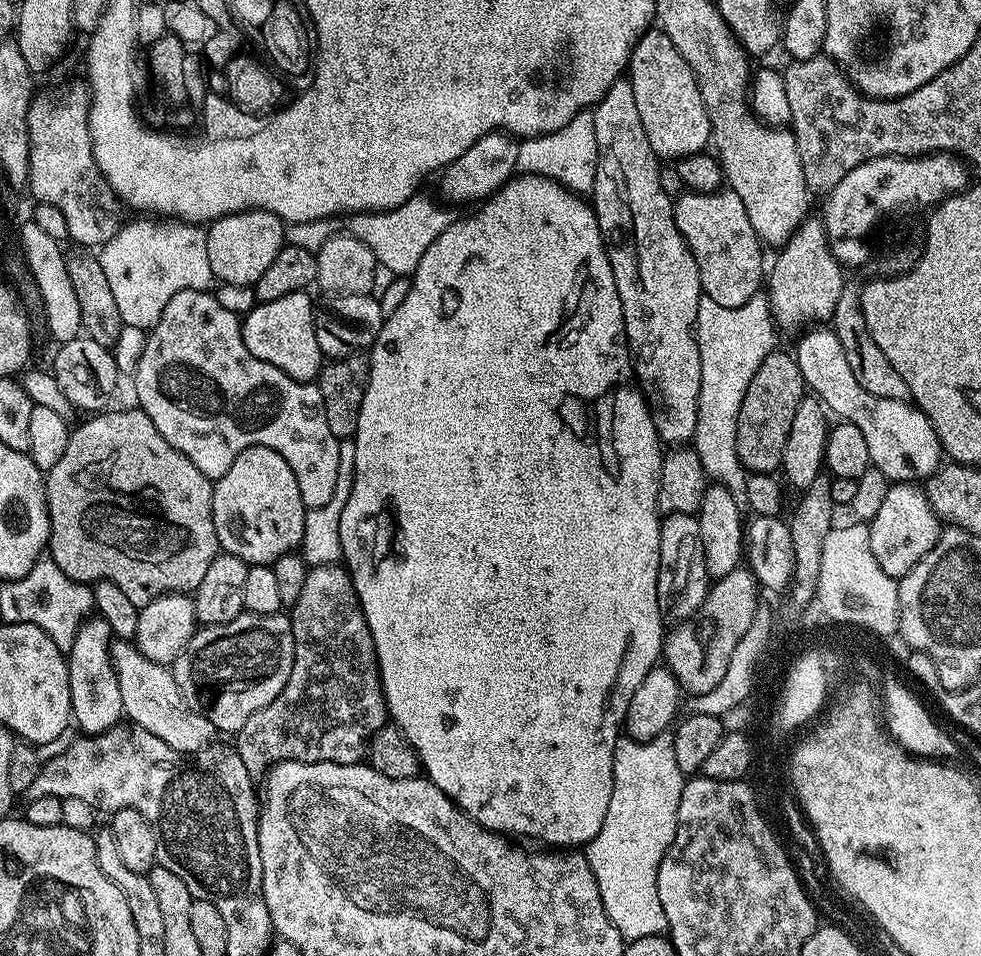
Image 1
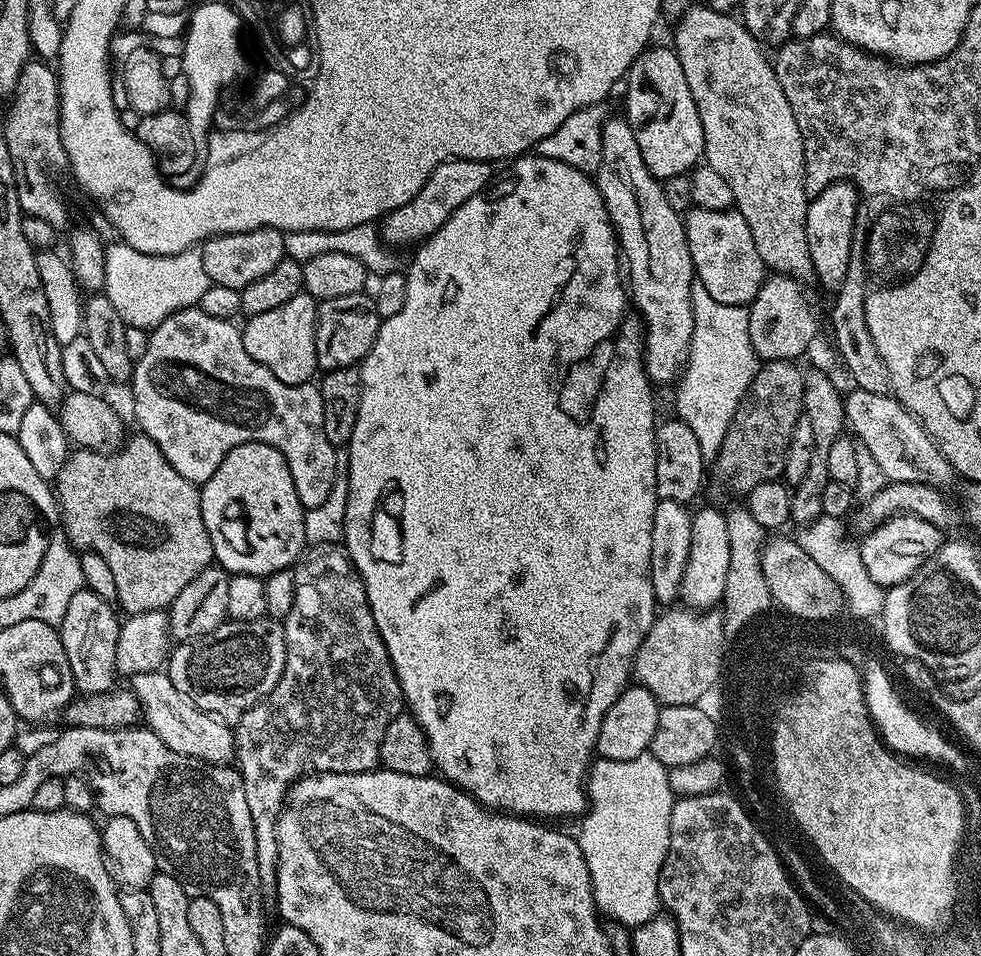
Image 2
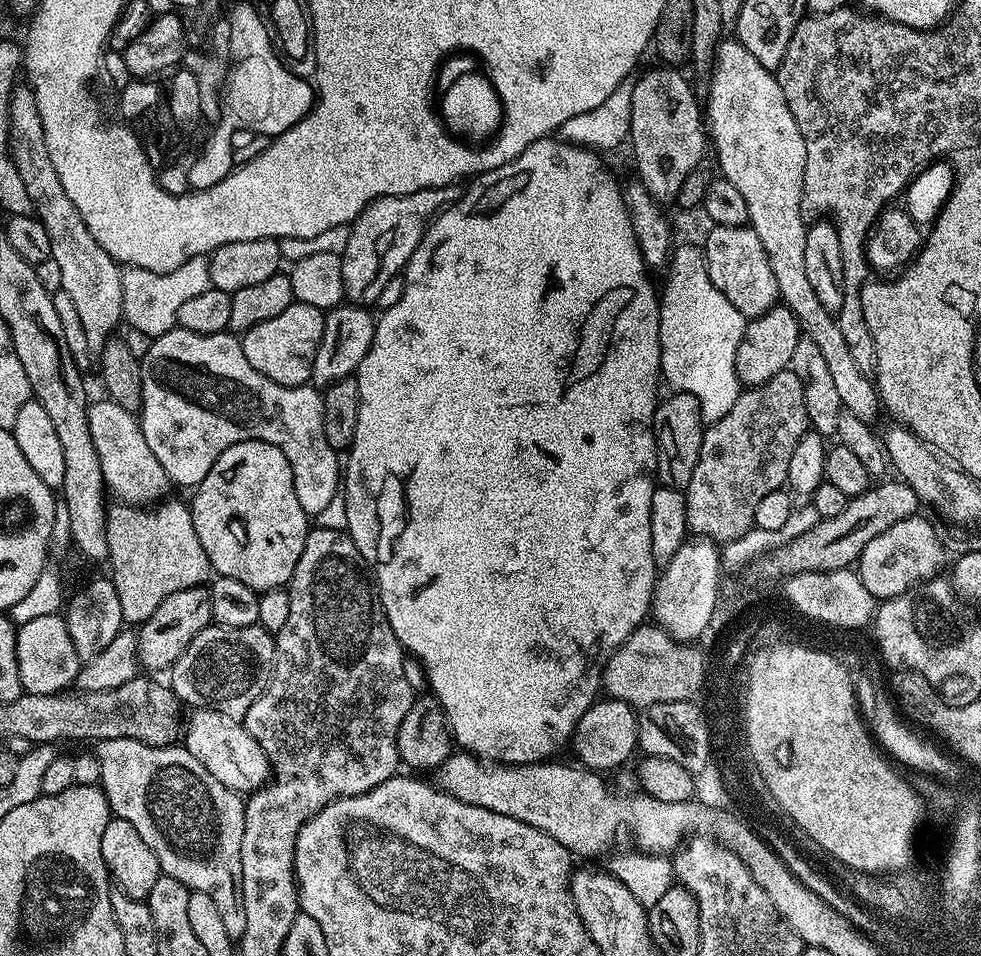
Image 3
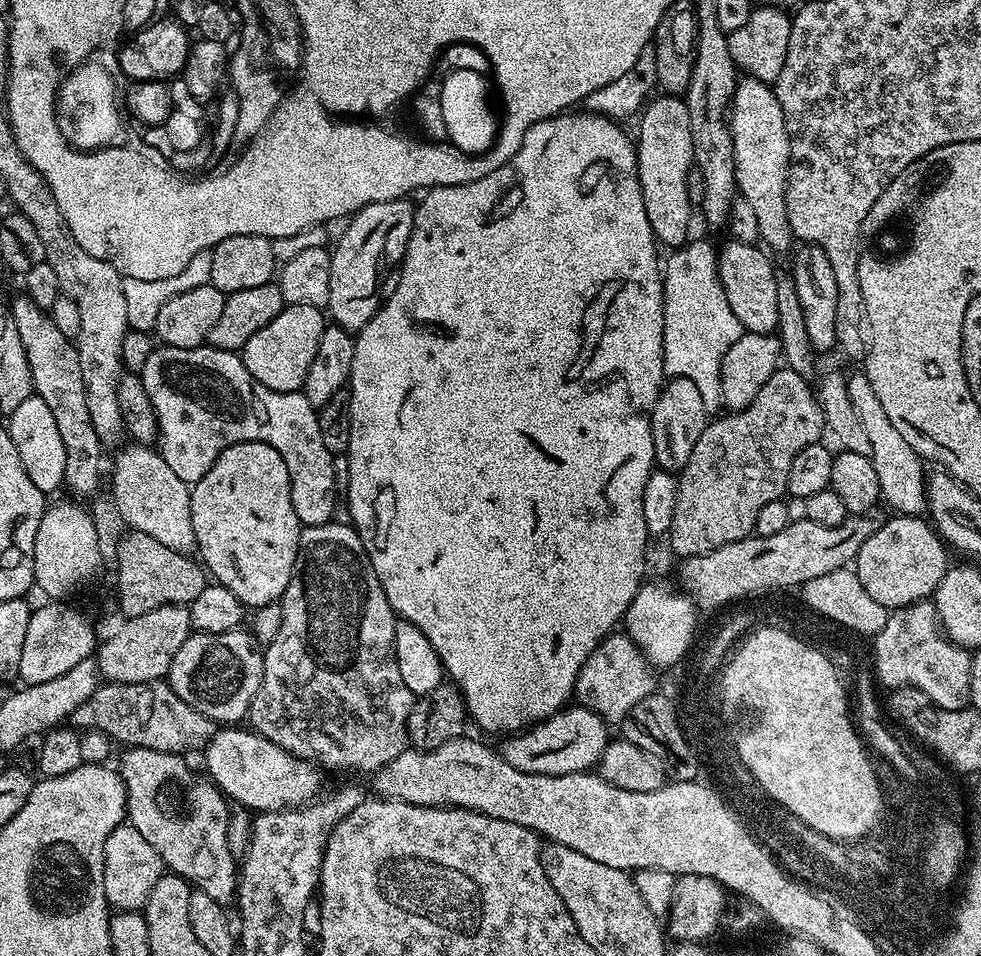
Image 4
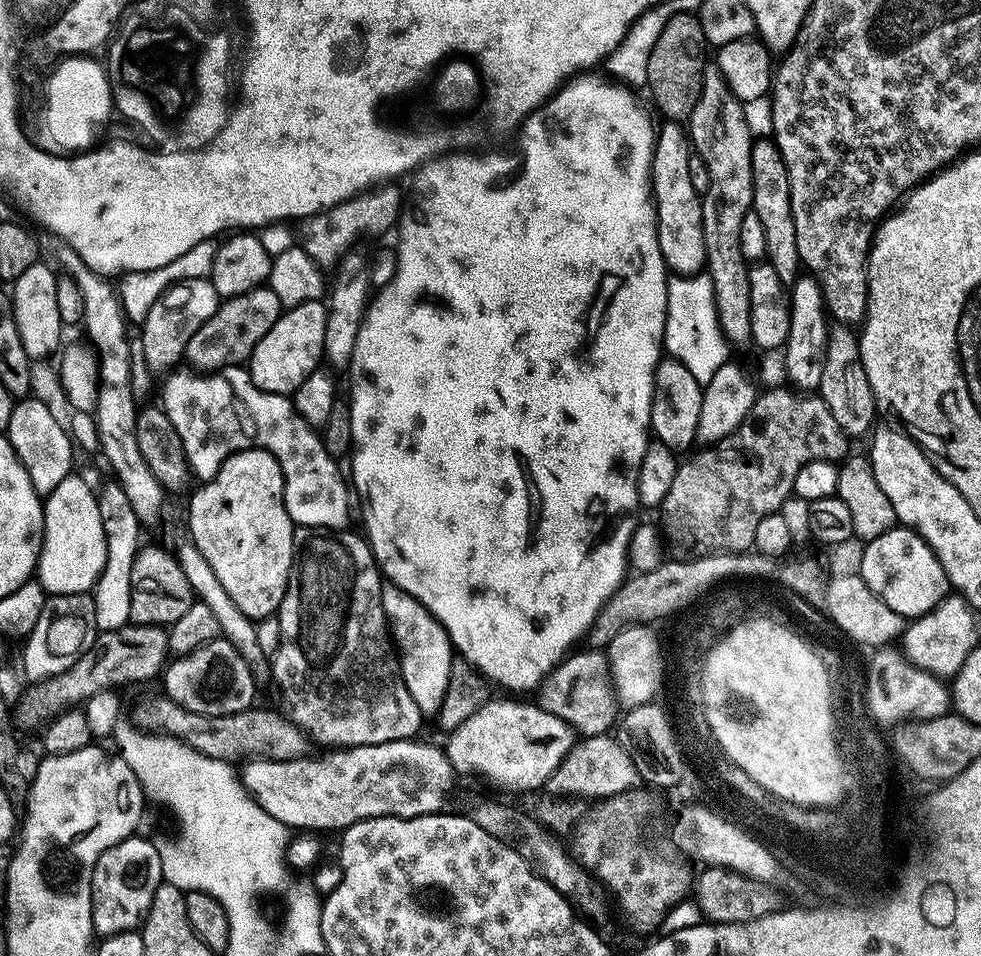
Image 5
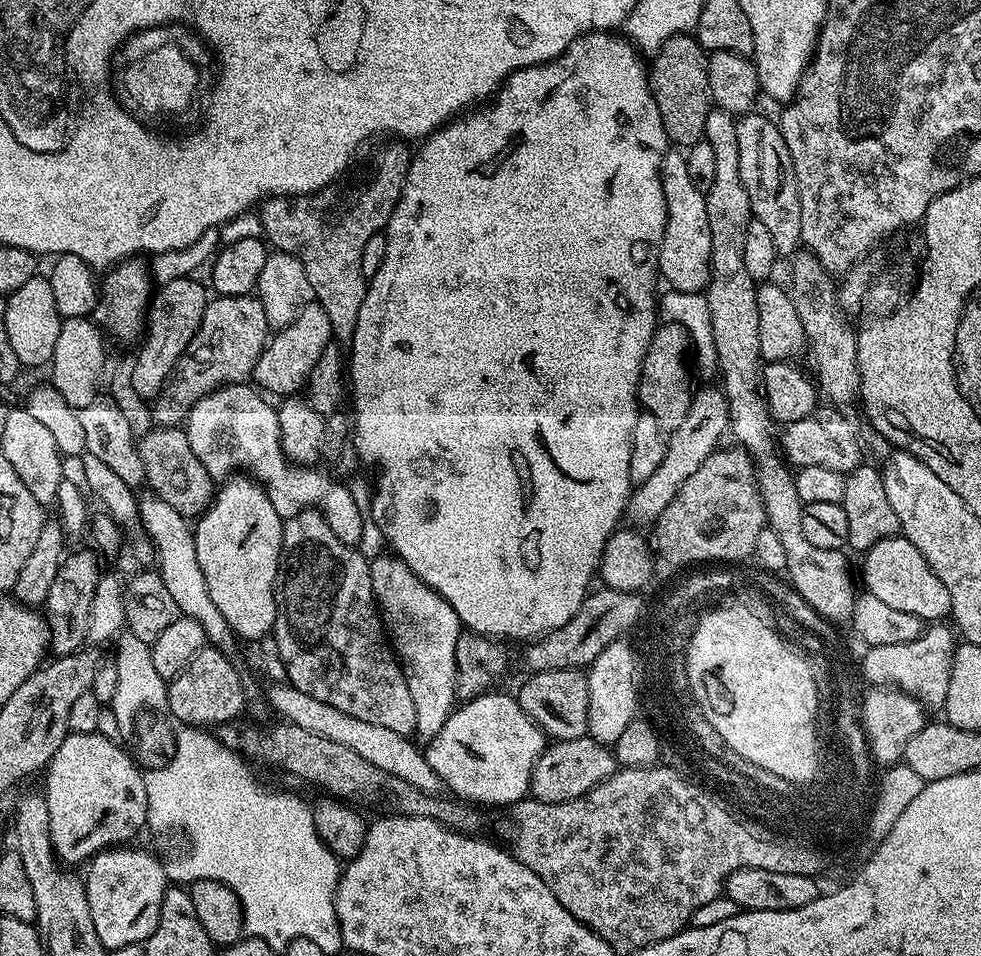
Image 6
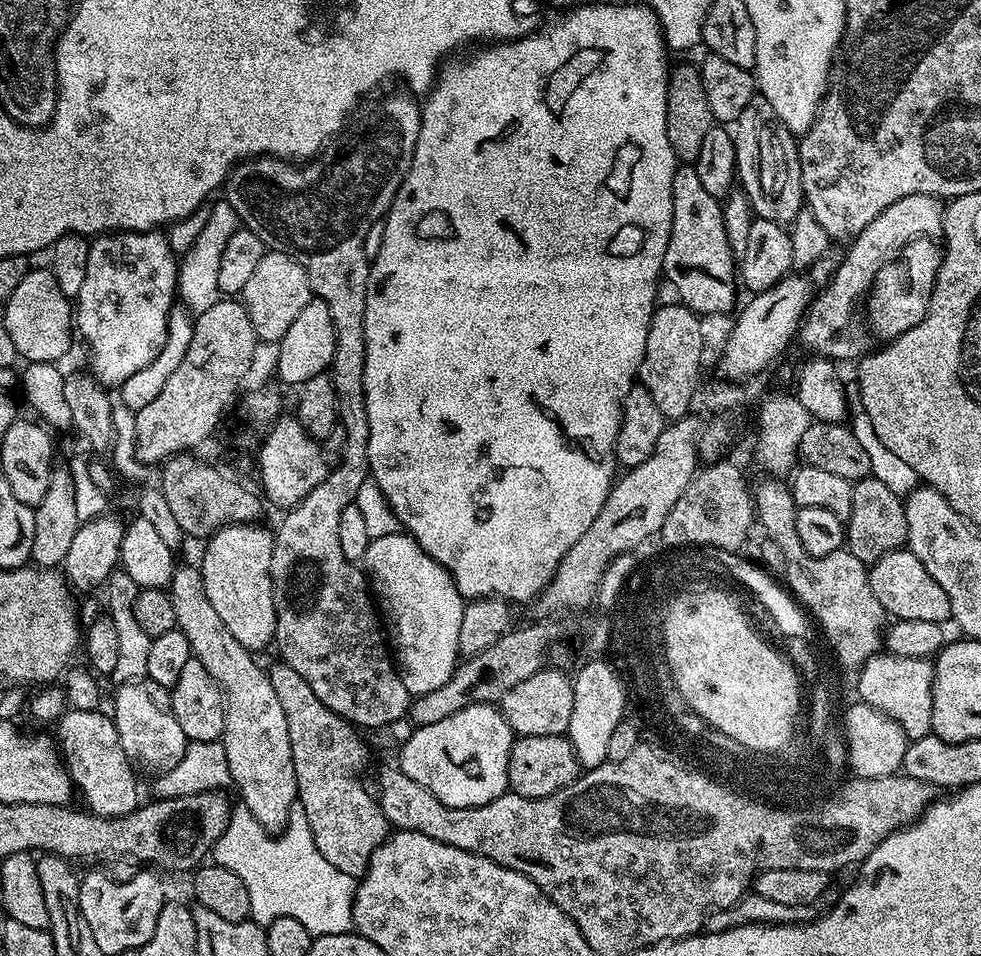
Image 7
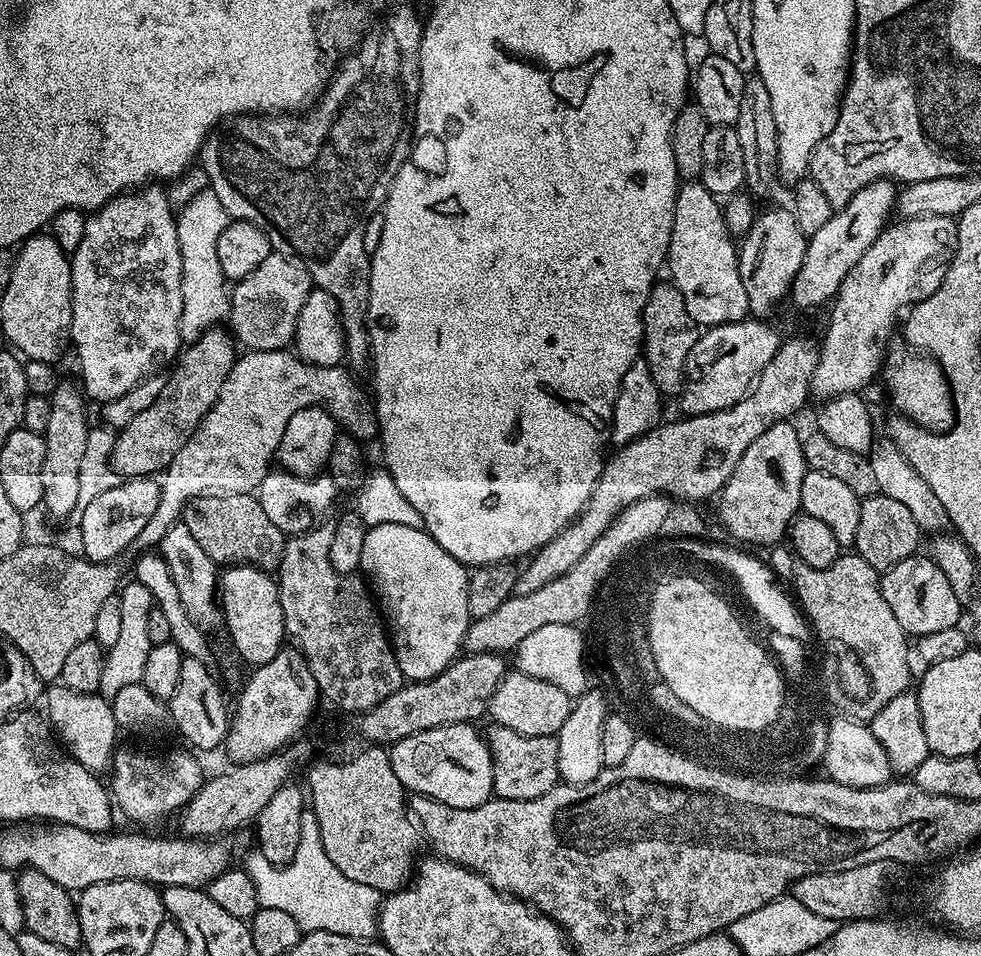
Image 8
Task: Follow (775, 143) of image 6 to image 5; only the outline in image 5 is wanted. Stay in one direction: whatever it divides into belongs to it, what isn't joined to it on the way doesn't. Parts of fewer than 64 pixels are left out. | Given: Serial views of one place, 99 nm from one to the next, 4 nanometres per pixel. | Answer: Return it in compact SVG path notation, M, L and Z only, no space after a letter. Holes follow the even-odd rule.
M757 139L753 143L752 173L754 174L752 211L758 214L758 222L762 222L766 230L766 263L774 266L774 274L778 274L778 278L785 286L791 286L801 267L798 238L794 235L794 218L790 206L790 186L786 166L782 162L782 154L771 139Z

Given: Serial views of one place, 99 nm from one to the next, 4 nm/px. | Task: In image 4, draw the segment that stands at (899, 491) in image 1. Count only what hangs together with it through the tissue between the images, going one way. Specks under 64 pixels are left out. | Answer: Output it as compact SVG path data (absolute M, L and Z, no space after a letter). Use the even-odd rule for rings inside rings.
M899 514L891 518L893 520L881 523L874 534L862 542L862 550L858 550L854 561L854 571L874 602L882 602L884 608L895 610L935 597L936 588L948 573L950 561L949 549L927 519Z

